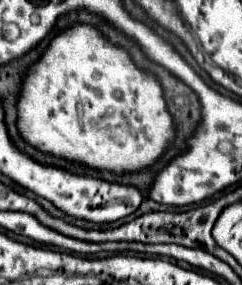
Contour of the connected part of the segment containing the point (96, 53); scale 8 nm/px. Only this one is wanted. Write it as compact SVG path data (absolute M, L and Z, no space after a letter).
M76 24L70 30L60 32L44 50L42 58L28 70L18 100L18 128L22 138L42 152L74 160L90 168L128 172L152 166L174 138L170 128L172 120L170 116L164 116L168 114L164 110L162 86L152 74L136 68L130 56L122 48L104 40L96 28Z

